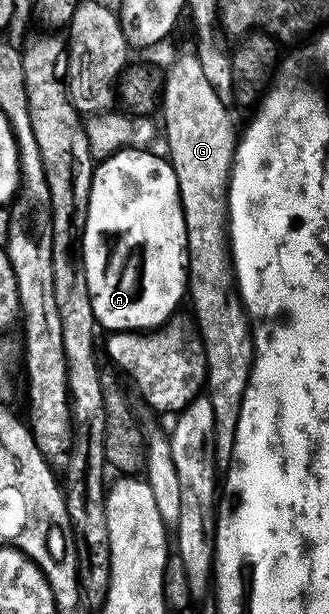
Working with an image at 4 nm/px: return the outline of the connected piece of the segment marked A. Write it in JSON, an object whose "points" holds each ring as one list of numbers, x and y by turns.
{"points":[[150,150,118,152,94,169,80,255,97,327,107,328,110,334,142,332,161,325,175,315,174,307,181,302,182,296,184,300,188,292,190,247,180,186,169,159,162,157,161,160,152,153]]}

